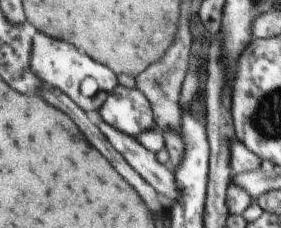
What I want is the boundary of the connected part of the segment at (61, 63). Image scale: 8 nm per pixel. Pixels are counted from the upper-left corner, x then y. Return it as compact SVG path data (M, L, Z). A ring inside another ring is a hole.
M36 31L32 38L30 67L33 74L42 83L65 93L76 105L79 105L90 115L91 120L94 121L101 119L100 108L105 102L105 99L112 93L112 90L118 85L118 75L113 69L110 69L108 66L103 66L103 64L99 64L95 60L91 60L85 54L81 54L73 44L63 42L63 40L55 40L51 36L45 36L45 33L41 31ZM87 78L93 78L97 82L97 86L99 86L99 90L93 96L85 96L81 92L81 84Z

